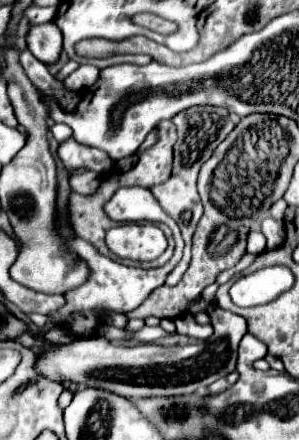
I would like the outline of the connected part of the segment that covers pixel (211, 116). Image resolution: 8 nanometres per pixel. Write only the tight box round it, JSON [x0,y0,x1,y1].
[150,107,234,285]

